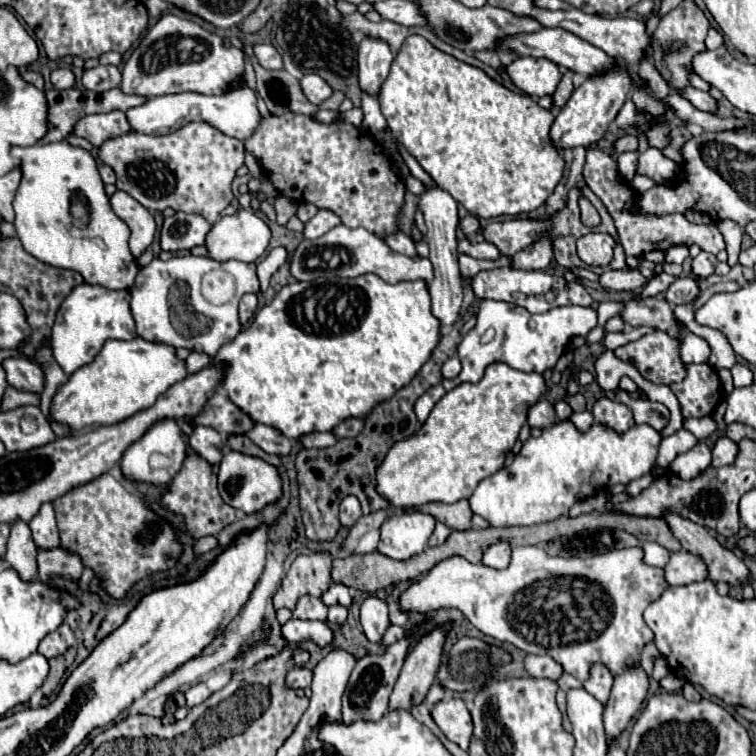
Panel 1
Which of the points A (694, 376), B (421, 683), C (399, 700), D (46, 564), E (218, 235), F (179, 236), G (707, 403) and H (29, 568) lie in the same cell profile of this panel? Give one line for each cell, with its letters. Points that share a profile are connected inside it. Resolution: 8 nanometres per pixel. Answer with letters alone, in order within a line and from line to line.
A G
B C
D
E
F
H

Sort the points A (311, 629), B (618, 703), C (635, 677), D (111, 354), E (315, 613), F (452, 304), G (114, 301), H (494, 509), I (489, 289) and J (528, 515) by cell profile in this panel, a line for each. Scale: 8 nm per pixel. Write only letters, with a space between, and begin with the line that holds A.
A
B C
D
E
F
G
H J
I

